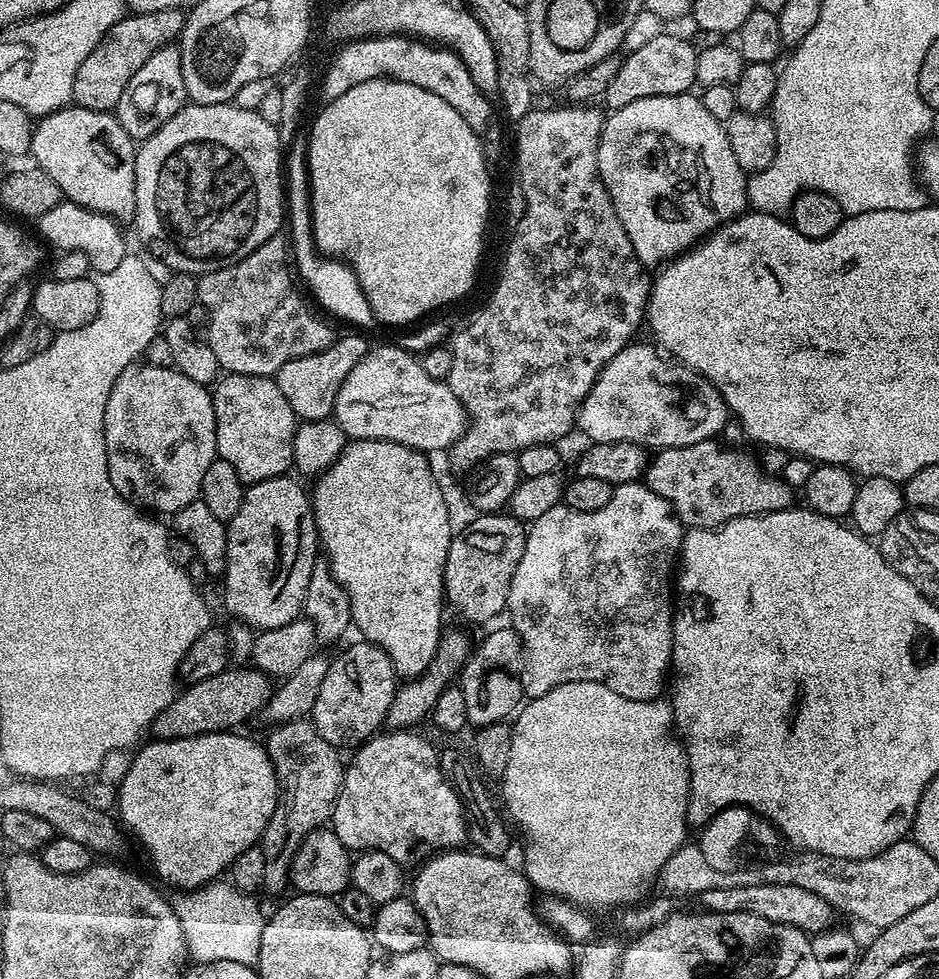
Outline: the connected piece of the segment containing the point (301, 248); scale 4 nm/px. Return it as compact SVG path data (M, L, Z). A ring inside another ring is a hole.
M296 204L296 223L290 226L290 248L294 253L294 268L299 279L308 283L310 291L316 295L316 300L328 312L349 320L352 324L373 323L372 307L351 268L339 258L329 258L321 254L316 241L312 239L312 222L310 208L300 208Z

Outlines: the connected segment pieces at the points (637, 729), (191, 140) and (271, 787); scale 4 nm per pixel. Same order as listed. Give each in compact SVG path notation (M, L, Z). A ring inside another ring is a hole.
M566 682L562 686L558 686L554 690L542 694L542 698L528 700L527 703L519 709L518 715L515 717L514 723L512 724L510 766L506 766L506 774L502 781L502 787L504 787L504 800L508 803L509 814L520 823L520 828L524 831L525 838L532 843L532 845L524 852L524 865L522 865L522 868L528 877L528 883L532 885L533 889L540 890L540 887L544 887L545 890L548 891L548 894L551 894L553 897L568 900L572 904L585 910L592 910L591 908L612 908L615 904L624 904L623 906L628 906L641 899L639 896L643 894L644 887L646 887L651 880L653 883L653 881L659 877L660 871L666 866L666 862L685 843L686 837L684 837L684 835L690 831L690 825L688 823L688 758L684 755L683 743L678 739L677 733L674 731L671 707L669 707L667 703L660 703L661 701L659 699L631 700L630 698L622 698L622 694L614 694L614 690L610 690L598 682Z
M229 102L226 104L193 104L181 108L178 114L174 114L174 118L170 118L170 122L166 122L160 129L152 135L148 140L143 141L139 145L136 153L136 211L134 213L134 221L136 220L136 232L140 235L142 243L148 247L147 251L153 256L159 256L162 262L166 262L166 266L170 266L173 272L191 272L193 274L203 274L213 272L219 268L230 266L234 262L238 262L242 258L246 258L250 254L254 254L254 250L258 250L258 246L262 246L268 241L271 236L277 235L281 231L280 227L286 224L286 180L282 175L282 150L280 154L280 131L277 125L266 122L266 118L262 118L259 111L251 112L250 110L242 110L237 108L235 103Z
M235 731L211 732L205 736L191 736L181 740L157 740L153 739L152 744L148 744L132 760L132 765L124 772L124 781L119 781L118 795L115 807L120 808L118 820L125 829L129 828L134 835L140 839L142 847L148 851L148 856L152 859L152 868L156 871L156 876L160 880L165 880L176 890L191 890L201 888L205 884L210 884L217 878L223 877L231 869L234 858L242 854L242 850L253 847L263 837L264 827L270 822L270 818L276 809L276 797L278 795L278 769L268 756L268 749L263 743L255 744L252 740L247 740L244 736L236 736Z

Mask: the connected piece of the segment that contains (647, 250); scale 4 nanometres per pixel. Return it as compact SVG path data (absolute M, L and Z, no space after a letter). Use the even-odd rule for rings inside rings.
M695 95L638 98L638 102L617 108L611 115L605 119L600 135L598 170L634 246L634 254L645 269L655 269L683 256L721 224L735 220L749 207L748 176L738 166L734 150L730 150L730 138L724 125L707 112Z

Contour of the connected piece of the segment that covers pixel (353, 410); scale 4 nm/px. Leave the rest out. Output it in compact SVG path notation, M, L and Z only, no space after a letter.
M373 347L353 366L336 394L334 419L345 437L352 440L393 440L425 454L451 449L464 435L466 427L464 407L448 389L447 383L430 378L430 374L422 370L419 359L415 355L412 357L404 348Z

